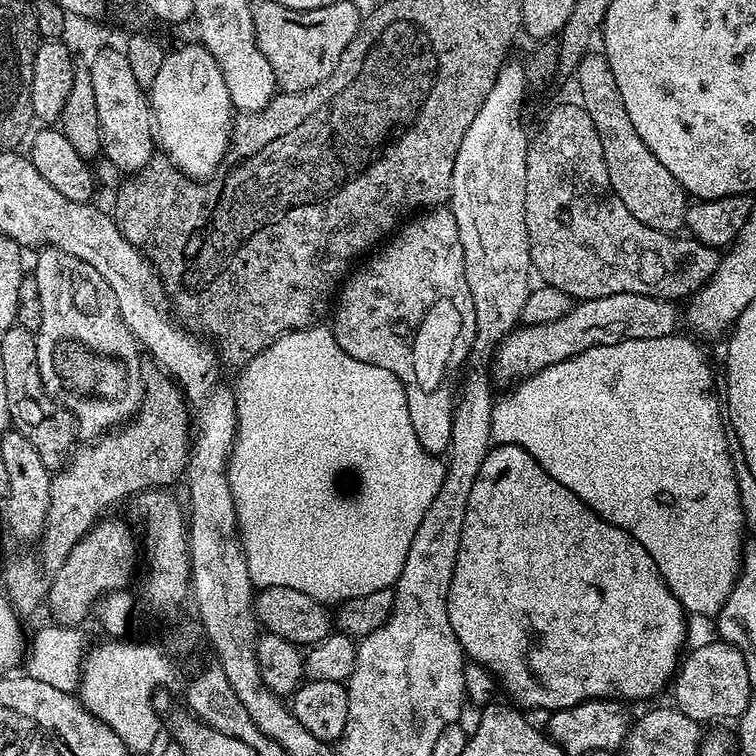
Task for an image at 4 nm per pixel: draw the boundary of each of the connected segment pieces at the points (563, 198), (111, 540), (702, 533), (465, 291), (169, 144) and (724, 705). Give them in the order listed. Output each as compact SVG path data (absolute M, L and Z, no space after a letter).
M566 102L554 107L547 114L538 132L536 134L534 132L529 141L526 160L526 230L527 241L530 242L532 267L537 277L545 285L564 292L572 300L578 302L622 293L641 294L642 297L656 297L659 300L678 302L682 297L682 299L691 297L693 292L696 292L713 276L714 270L720 264L721 255L717 249L708 247L704 243L698 243L688 236L682 238L683 236L678 234L654 230L653 227L639 222L638 218L634 217L630 210L626 209L626 204L622 202L618 194L615 194L614 188L610 184L609 168L605 162L605 152L602 150L601 138L598 136L597 127L594 126L592 115L578 102L576 104Z
M101 518L70 550L62 570L52 577L46 608L52 611L51 618L57 625L83 625L88 616L88 607L110 592L123 592L132 580L136 560L124 552L124 528L116 520Z
M673 334L663 336L662 338L638 338L637 340L623 340L614 346L594 346L590 350L586 350L582 354L572 356L569 360L562 362L554 362L552 366L546 366L546 370L538 370L538 374L528 376L525 380L519 381L504 397L497 399L492 406L492 421L490 422L490 430L492 431L492 443L497 444L517 444L522 446L522 450L526 450L526 454L530 454L530 458L534 458L534 462L538 462L538 466L542 466L542 470L546 470L546 474L550 474L550 478L554 478L554 482L558 482L562 486L566 486L566 490L570 490L586 505L586 507L599 514L606 522L610 522L614 526L618 526L626 534L630 534L630 538L634 538L642 546L642 550L646 550L646 554L650 554L650 558L654 558L654 566L658 566L658 570L662 574L662 578L666 582L666 586L674 594L674 598L678 598L678 602L688 614L706 614L713 618L719 616L722 606L726 602L726 598L730 598L730 590L734 590L736 579L740 577L740 561L742 559L742 549L746 543L746 521L744 511L740 505L740 491L738 490L738 482L736 481L736 471L734 470L734 462L732 454L733 445L730 443L730 432L726 427L726 416L722 411L722 400L716 397L716 380L712 377L712 368L708 365L708 360L704 357L704 352L695 344L695 339L687 340L681 334Z
M451 207L434 208L412 219L379 249L381 252L365 268L357 267L343 281L330 327L338 346L342 346L350 358L382 366L382 370L390 370L399 378L406 394L410 422L414 422L414 434L418 434L418 442L422 442L427 452L444 454L452 447L454 388L448 383L460 360L467 361L472 350L476 333L474 298L470 298L462 238L458 238L458 222Z
M193 42L174 52L169 51L162 62L161 69L155 75L154 82L148 90L149 107L152 109L153 121L156 127L156 138L163 146L163 153L185 176L198 181L211 179L227 157L234 134L236 110L232 106L229 88L225 76L217 64L217 60L203 45Z
M715 642L689 651L678 665L674 688L675 684L680 712L701 722L735 721L754 698L744 655L735 644Z

